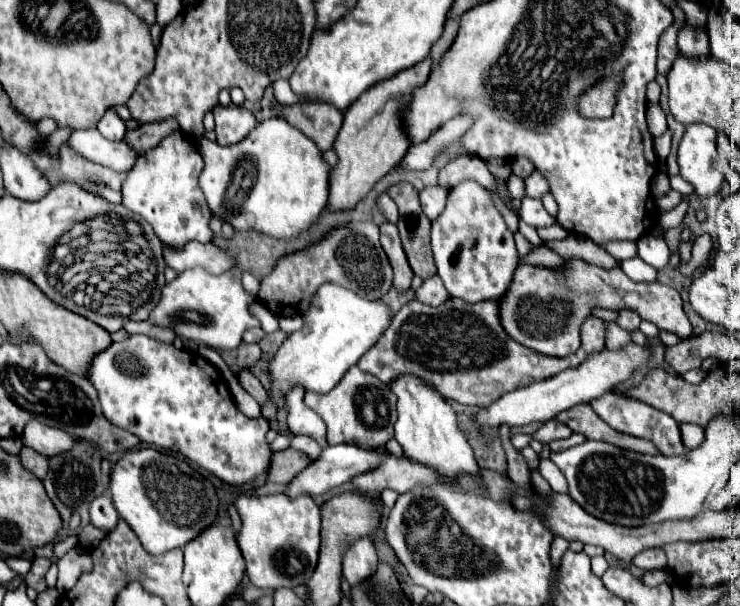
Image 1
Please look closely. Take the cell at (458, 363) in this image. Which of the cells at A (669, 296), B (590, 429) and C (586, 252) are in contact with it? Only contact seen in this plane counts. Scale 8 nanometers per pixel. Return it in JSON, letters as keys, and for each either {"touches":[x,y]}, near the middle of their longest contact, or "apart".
{"A":{"touches":[533,349]},"B":"apart","C":"apart"}

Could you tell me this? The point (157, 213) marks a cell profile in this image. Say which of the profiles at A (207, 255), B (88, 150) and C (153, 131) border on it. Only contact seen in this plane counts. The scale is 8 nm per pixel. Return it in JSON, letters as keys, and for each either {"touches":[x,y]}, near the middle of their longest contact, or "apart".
{"A":{"touches":[185,243]},"B":{"touches":[132,164]},"C":{"touches":[158,143]}}

